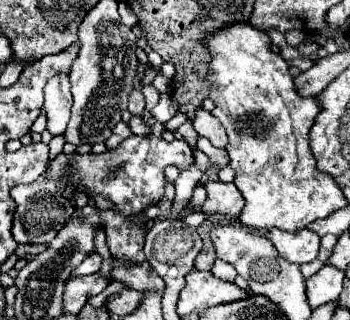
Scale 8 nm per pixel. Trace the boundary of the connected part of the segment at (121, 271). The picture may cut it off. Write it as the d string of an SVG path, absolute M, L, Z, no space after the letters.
M113 259L113 279L117 281L125 281L131 289L135 291L159 291L163 293L165 291L165 281L161 281L161 277L155 273L155 269L143 261L143 265L121 265L119 261Z

